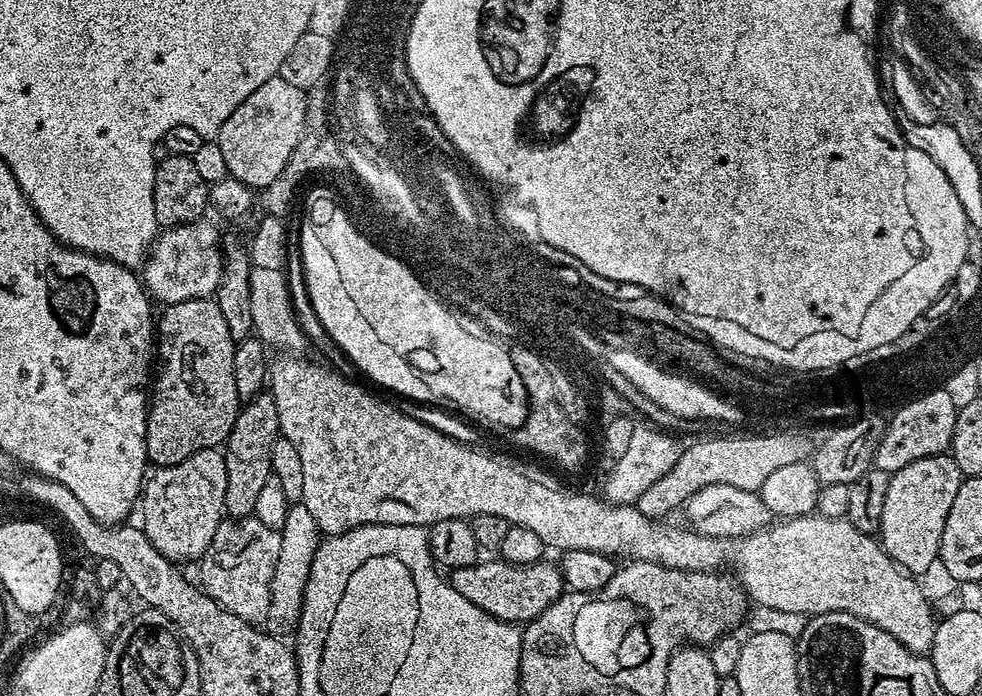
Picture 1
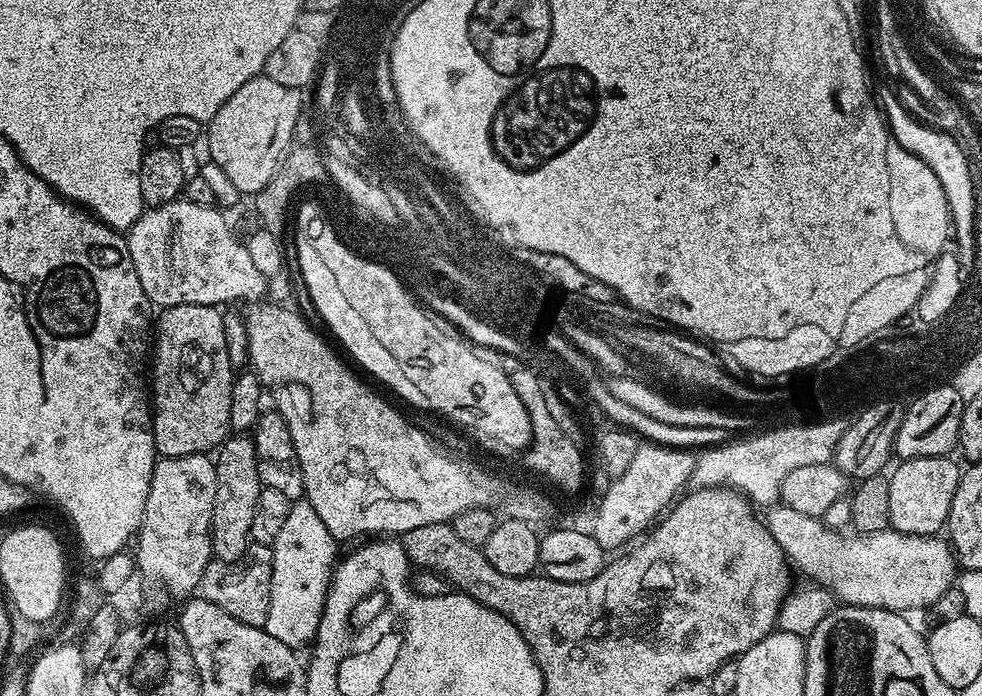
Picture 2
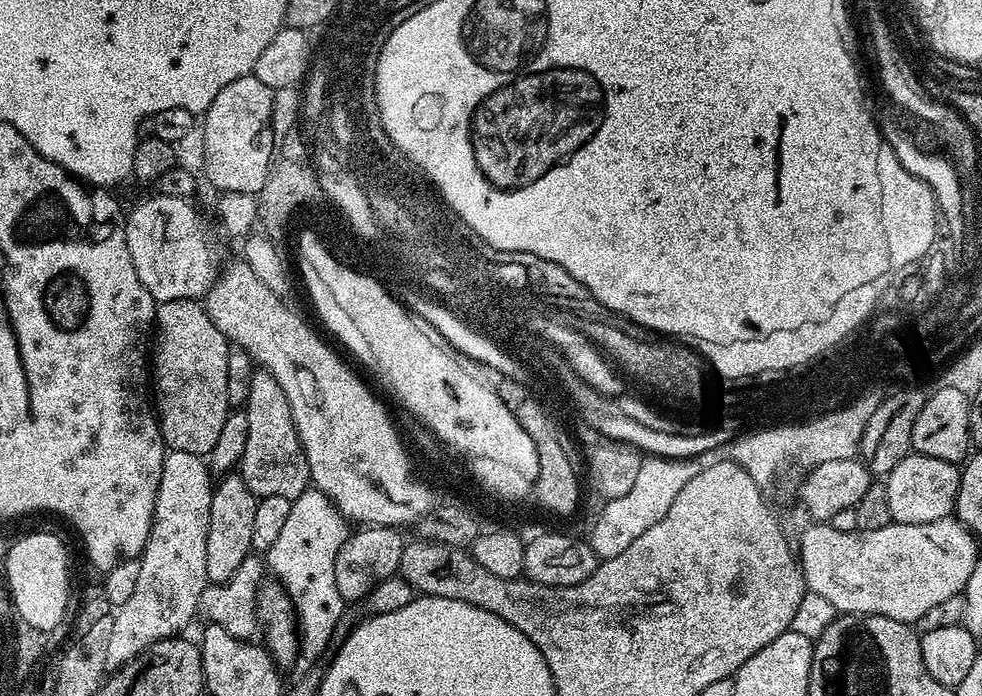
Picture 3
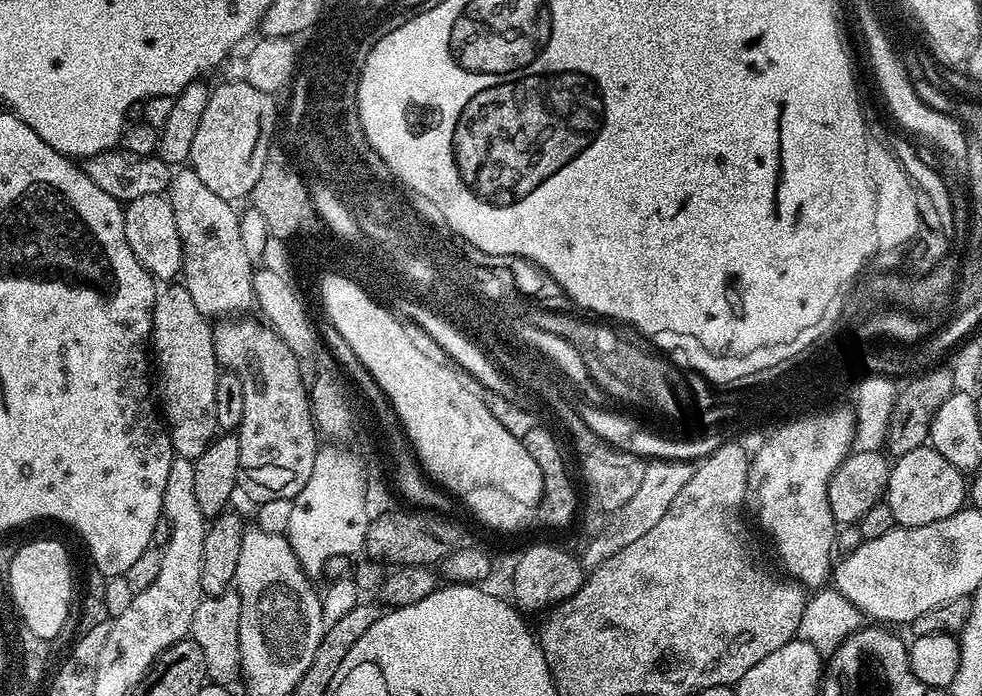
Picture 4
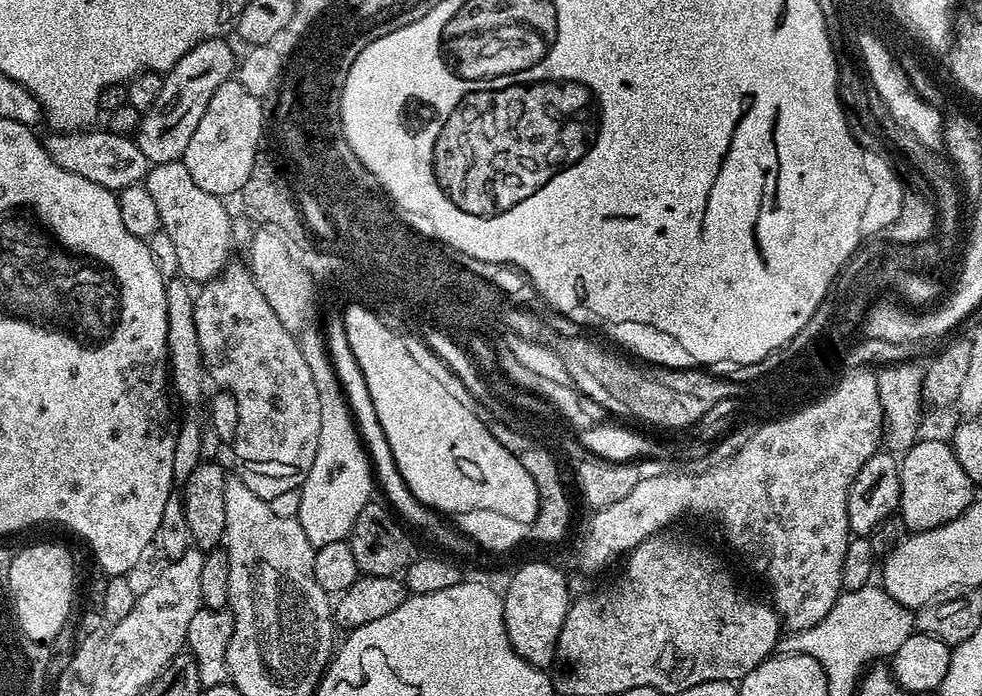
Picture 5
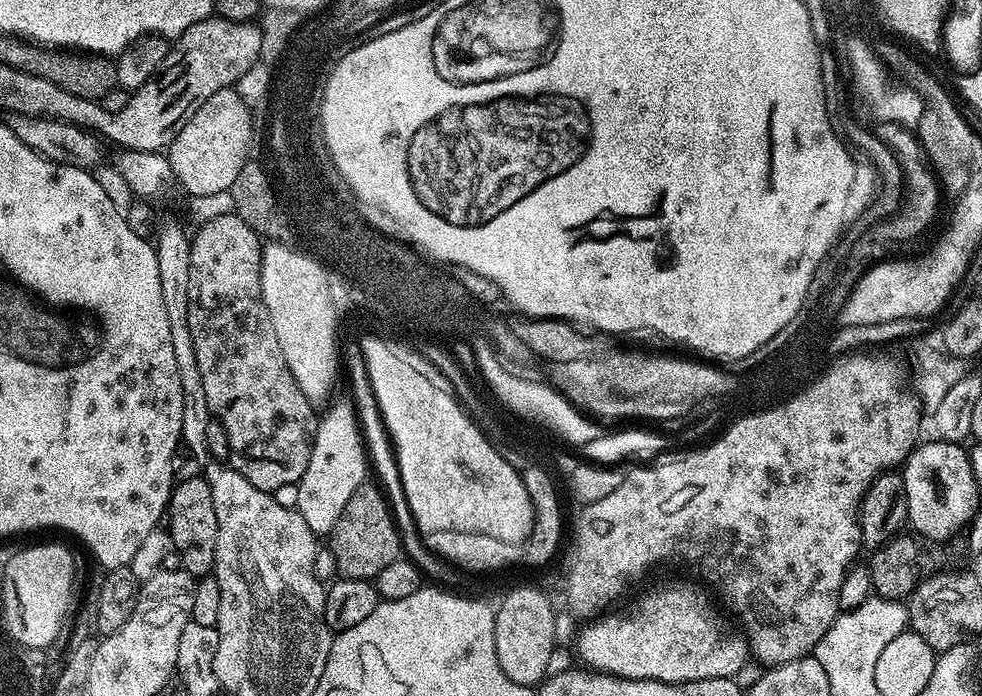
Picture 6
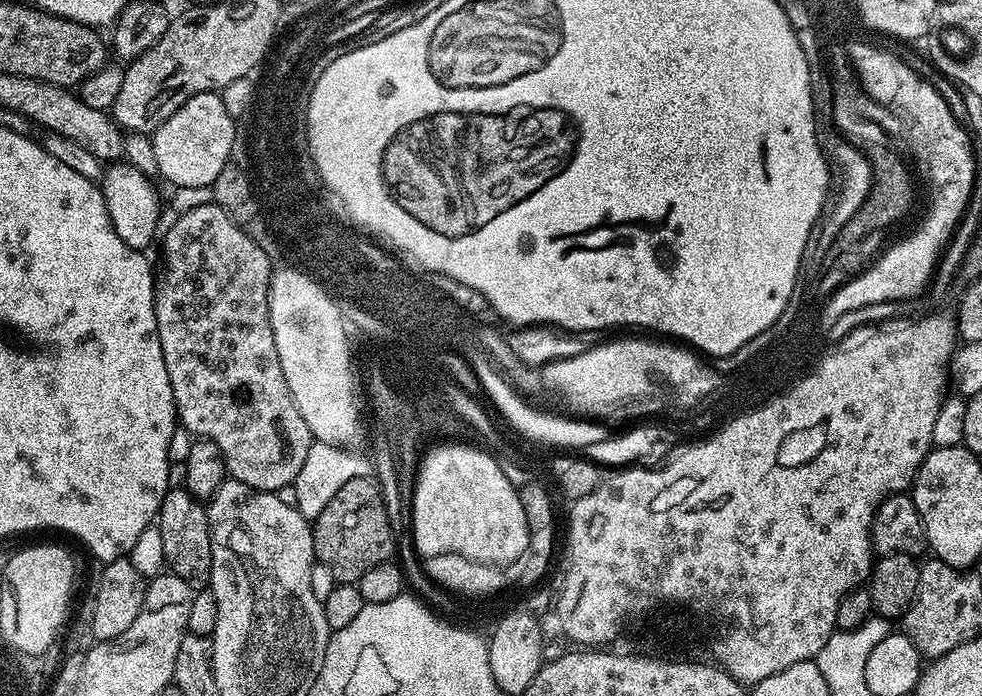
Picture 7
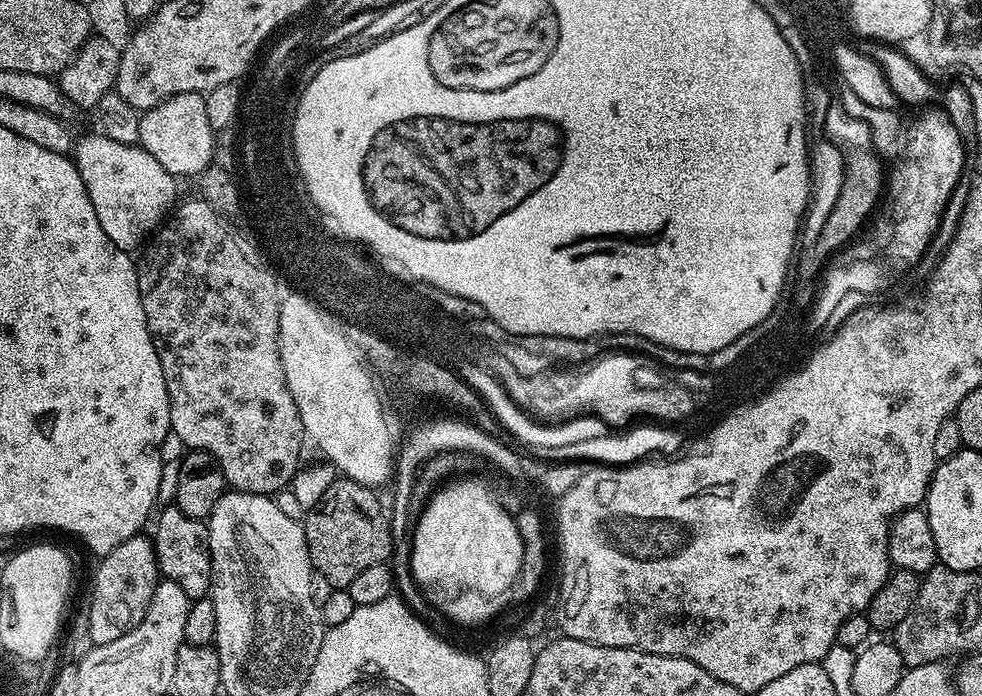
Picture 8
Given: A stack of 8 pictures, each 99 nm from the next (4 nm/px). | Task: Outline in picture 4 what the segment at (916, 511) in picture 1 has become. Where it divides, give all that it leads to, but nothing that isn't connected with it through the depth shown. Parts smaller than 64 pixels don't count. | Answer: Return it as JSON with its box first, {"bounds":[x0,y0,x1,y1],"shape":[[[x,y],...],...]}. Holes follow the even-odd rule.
{"bounds":[886,446,966,528],"shape":[[[930,446],[910,450],[910,454],[895,457],[888,474],[886,503],[897,525],[902,528],[930,526],[930,522],[942,522],[950,514],[959,512],[966,504],[966,476],[958,471],[938,450]]]}

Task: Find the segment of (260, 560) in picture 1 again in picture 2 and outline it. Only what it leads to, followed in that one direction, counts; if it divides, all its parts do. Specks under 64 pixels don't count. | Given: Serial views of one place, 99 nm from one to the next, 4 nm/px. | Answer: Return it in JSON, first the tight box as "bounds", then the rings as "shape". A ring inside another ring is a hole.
{"bounds":[198,543,271,628],"shape":[[[253,543],[241,560],[226,562],[213,558],[202,574],[198,592],[203,599],[214,602],[214,606],[226,610],[226,614],[238,618],[238,622],[246,622],[246,626],[263,628],[266,613],[270,611],[271,577],[271,547]]]}

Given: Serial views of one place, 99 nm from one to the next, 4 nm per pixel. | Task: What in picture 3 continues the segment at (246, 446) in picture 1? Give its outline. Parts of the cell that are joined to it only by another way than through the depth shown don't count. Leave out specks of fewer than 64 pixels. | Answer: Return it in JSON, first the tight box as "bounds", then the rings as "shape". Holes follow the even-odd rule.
{"bounds":[206,474,257,584],"shape":[[[238,474],[228,476],[212,490],[210,522],[206,534],[206,574],[214,584],[223,584],[242,566],[242,562],[253,551],[251,538],[254,534],[254,514],[257,497],[246,486]]]}

